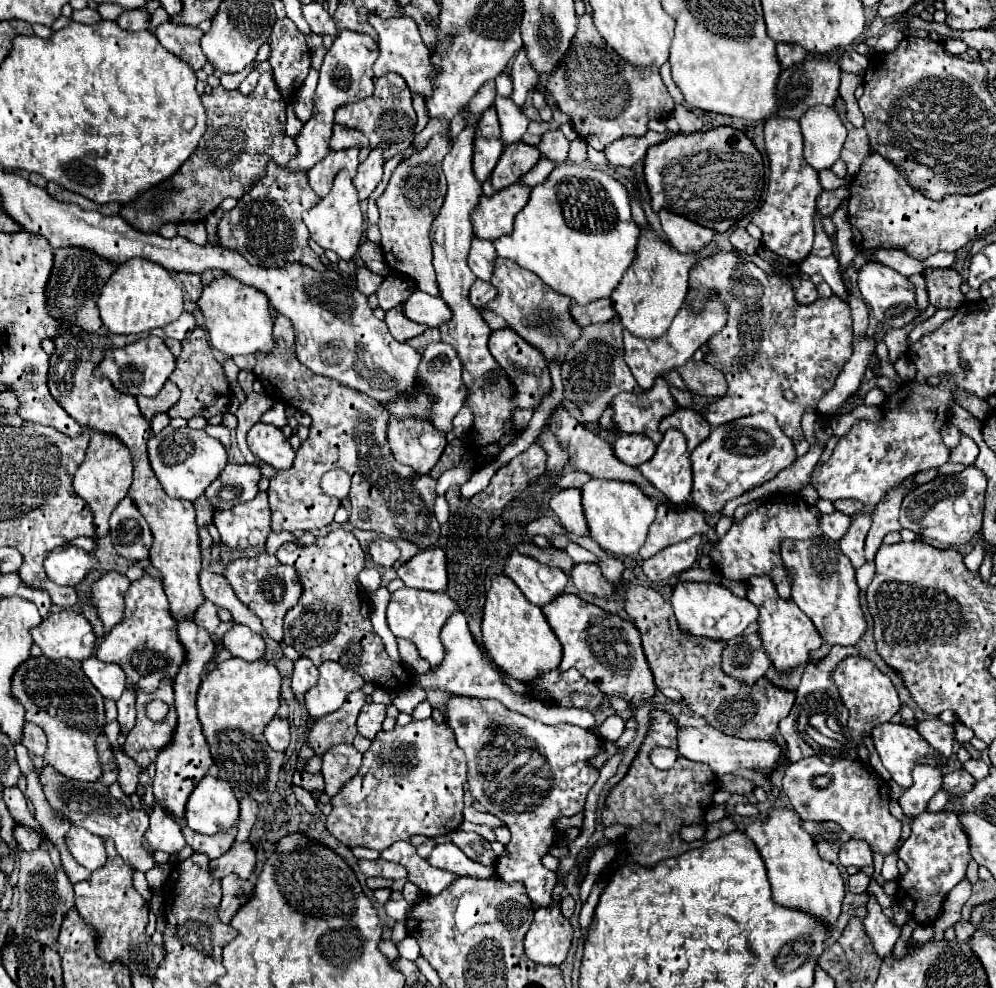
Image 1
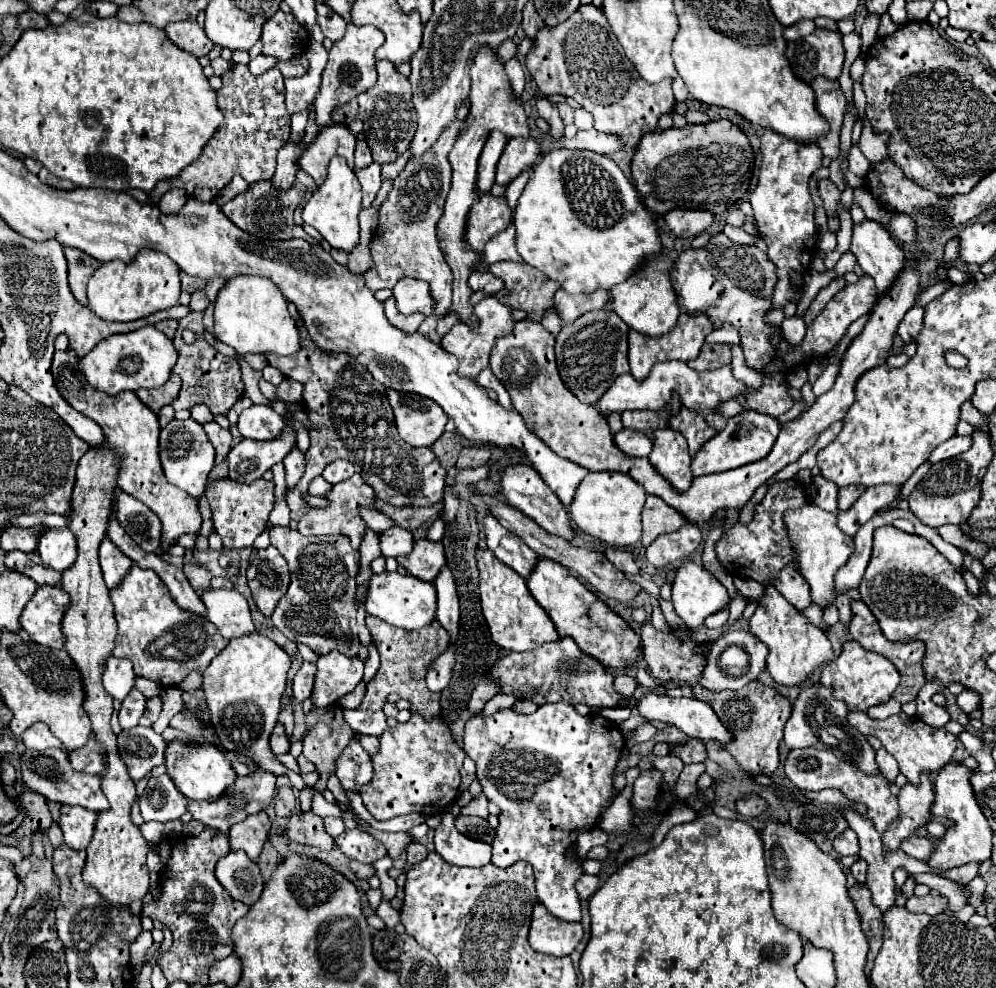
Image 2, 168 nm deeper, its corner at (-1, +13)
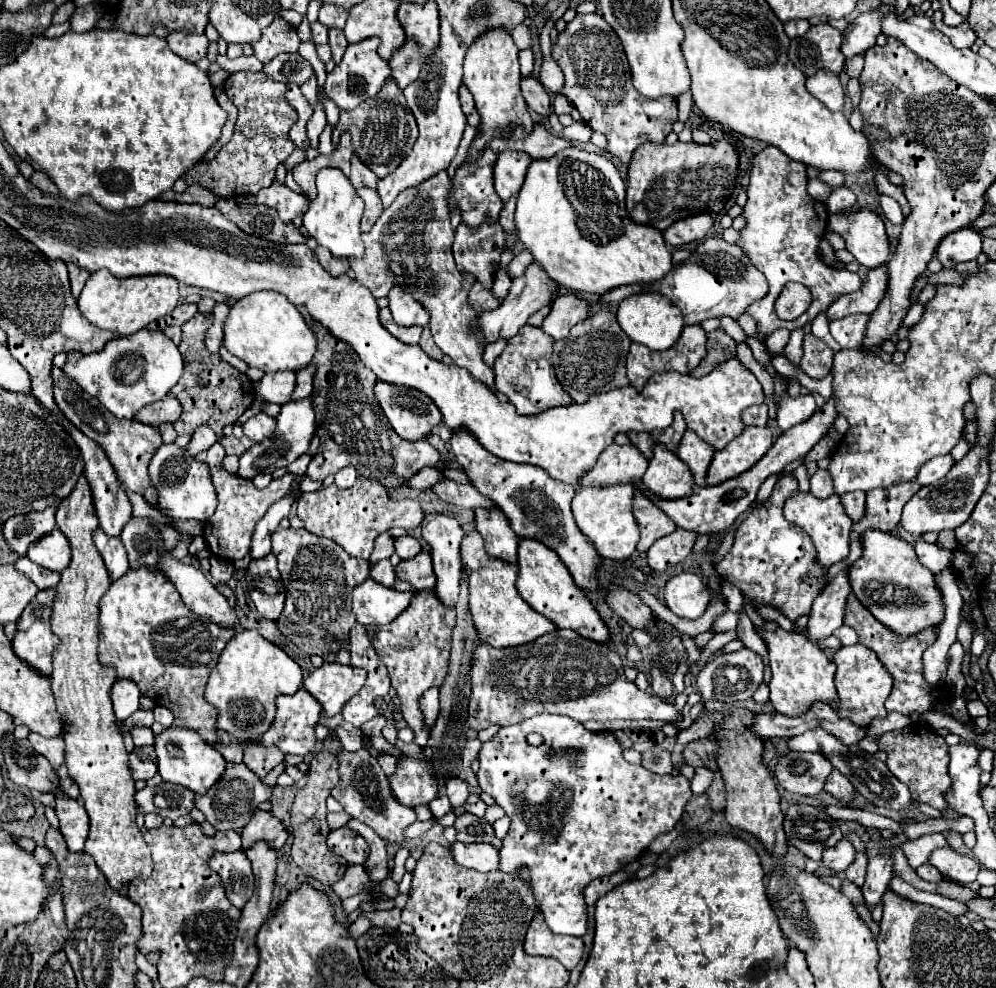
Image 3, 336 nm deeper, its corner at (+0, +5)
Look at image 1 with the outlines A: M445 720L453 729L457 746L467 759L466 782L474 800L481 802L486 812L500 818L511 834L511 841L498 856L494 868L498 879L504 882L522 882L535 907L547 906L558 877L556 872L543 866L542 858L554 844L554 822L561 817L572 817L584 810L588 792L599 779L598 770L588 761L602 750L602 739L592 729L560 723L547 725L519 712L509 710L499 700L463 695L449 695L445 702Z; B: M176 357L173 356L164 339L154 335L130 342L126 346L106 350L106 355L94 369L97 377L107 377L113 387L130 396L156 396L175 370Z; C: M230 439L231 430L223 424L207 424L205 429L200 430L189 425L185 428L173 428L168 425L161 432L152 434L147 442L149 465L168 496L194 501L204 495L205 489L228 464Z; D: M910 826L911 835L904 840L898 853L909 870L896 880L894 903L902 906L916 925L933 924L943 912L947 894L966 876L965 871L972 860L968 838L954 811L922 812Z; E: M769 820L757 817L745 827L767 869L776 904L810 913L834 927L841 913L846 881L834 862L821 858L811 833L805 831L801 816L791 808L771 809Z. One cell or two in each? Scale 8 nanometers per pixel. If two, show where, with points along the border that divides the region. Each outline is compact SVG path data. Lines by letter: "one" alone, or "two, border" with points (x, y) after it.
A: one
B: one
C: two, border (205, 429), (210, 435), (216, 437), (227, 450)
D: one
E: one

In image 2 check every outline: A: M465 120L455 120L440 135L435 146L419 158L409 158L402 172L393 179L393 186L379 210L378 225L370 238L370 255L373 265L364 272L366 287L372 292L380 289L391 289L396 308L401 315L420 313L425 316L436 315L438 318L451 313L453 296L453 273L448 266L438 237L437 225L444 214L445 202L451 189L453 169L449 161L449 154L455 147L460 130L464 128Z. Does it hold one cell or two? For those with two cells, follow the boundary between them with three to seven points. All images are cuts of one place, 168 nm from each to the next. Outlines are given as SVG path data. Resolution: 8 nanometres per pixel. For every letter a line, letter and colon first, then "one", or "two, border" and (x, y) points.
A: two, border (392, 289), (404, 276), (420, 278), (429, 287), (433, 300), (433, 313)

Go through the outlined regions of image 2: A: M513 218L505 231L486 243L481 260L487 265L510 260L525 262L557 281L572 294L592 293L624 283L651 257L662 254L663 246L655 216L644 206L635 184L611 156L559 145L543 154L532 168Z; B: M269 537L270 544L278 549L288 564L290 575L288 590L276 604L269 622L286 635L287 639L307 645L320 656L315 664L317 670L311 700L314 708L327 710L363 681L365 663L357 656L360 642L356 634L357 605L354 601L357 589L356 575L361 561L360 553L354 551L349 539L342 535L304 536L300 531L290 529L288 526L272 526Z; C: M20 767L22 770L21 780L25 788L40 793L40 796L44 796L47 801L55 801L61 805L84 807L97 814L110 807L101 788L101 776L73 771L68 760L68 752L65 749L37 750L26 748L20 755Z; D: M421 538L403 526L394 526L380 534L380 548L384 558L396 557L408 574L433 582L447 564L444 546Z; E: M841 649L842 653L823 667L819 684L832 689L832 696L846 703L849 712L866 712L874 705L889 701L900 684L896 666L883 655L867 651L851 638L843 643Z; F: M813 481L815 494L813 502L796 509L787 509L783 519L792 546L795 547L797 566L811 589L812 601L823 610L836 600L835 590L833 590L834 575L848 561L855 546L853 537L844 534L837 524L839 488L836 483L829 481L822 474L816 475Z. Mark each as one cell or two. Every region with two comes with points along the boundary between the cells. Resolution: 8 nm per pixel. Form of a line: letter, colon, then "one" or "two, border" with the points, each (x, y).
A: two, border (512, 220), (515, 229), (515, 247), (523, 261)
B: two, border (320, 656), (334, 649), (347, 656), (356, 656)
C: one
D: two, border (416, 536), (411, 550), (397, 558)
E: one
F: two, border (812, 502), (825, 510), (838, 512)

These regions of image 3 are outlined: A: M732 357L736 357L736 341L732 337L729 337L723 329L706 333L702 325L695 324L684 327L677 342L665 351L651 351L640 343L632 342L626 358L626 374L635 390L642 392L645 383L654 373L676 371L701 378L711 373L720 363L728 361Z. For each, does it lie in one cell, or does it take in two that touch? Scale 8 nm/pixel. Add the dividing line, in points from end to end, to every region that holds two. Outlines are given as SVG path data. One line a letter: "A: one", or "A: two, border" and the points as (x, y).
A: two, border (708, 333), (705, 341), (705, 355), (689, 373)

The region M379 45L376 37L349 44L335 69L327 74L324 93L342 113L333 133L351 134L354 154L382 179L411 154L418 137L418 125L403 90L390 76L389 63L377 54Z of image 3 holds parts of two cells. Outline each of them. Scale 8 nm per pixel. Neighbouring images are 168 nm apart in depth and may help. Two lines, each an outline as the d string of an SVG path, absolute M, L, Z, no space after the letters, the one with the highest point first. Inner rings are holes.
M376 37L349 44L340 62L336 63L335 69L327 74L324 93L337 105L341 113L355 109L363 101L379 94L386 79L391 75L389 63L377 54L379 45L380 40Z
M391 76L386 79L379 94L363 101L355 109L344 111L339 116L333 133L348 132L352 137L354 154L382 179L406 159L418 137L418 125L413 112L408 107L403 90Z

